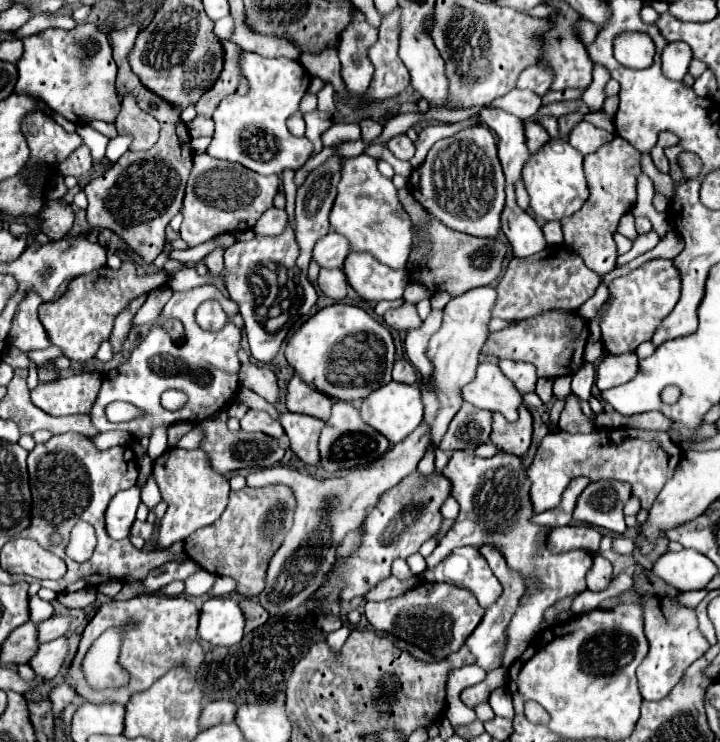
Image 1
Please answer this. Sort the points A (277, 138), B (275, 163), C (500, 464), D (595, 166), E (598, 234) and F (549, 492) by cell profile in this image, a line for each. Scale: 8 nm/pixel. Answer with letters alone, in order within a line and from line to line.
A B
C
D E
F

